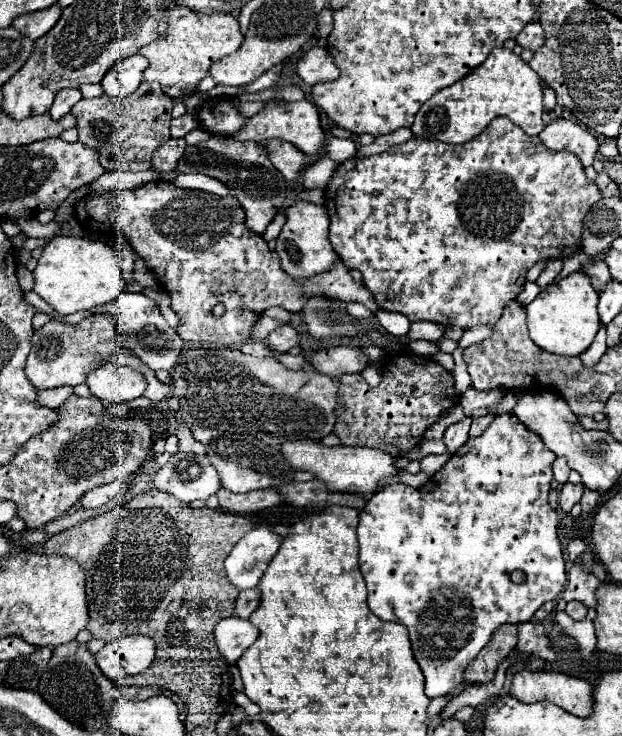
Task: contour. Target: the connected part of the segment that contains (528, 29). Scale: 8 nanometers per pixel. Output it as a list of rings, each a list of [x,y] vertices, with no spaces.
[[[533,20],[533,22],[529,22],[529,24],[523,28],[523,32],[519,32],[519,36],[517,36],[515,40],[517,40],[517,44],[519,44],[521,48],[529,48],[531,52],[535,52],[535,50],[539,50],[539,48],[543,46],[545,32],[543,32],[541,24]]]

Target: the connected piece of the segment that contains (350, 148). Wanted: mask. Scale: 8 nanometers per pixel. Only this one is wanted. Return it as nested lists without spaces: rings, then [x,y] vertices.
[[[331,138],[325,144],[327,156],[335,162],[343,162],[343,160],[353,158],[357,154],[357,150],[359,150],[359,146],[351,138]]]

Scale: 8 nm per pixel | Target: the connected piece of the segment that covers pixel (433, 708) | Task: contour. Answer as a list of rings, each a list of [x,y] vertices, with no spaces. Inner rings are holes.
[[[453,694],[439,696],[439,698],[431,700],[431,704],[429,704],[429,708],[427,708],[427,710],[429,710],[429,718],[431,718],[431,716],[437,716],[437,714],[439,714],[439,712],[441,712],[441,710],[447,706],[447,702],[451,700],[451,696],[453,696]]]

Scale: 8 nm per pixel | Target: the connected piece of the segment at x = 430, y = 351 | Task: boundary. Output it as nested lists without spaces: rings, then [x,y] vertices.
[[[427,340],[409,342],[409,348],[411,348],[415,354],[421,354],[421,356],[433,356],[433,354],[439,350],[433,342],[427,342]]]

